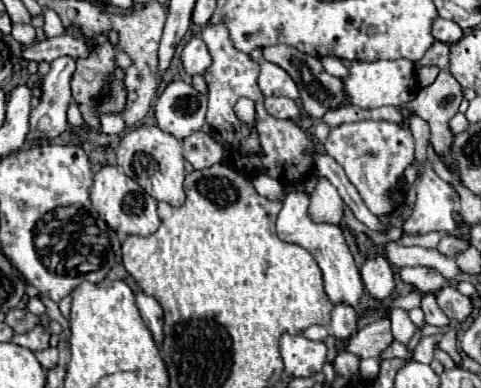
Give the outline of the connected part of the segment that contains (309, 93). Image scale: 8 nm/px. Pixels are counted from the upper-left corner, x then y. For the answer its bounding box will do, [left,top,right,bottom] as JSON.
[263,44,343,118]

